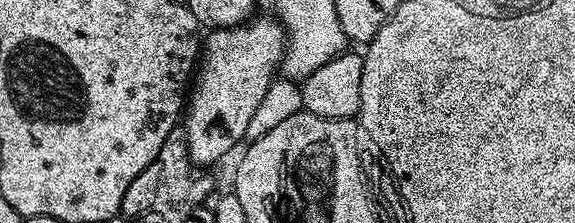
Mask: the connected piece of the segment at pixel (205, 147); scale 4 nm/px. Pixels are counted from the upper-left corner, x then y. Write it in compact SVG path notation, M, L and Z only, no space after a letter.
M275 16L258 18L250 24L212 29L208 33L211 35L202 39L197 73L185 106L187 153L200 167L221 161L239 141L247 138L253 112L257 112L265 92L269 92L269 84L280 73L287 44L283 23Z

